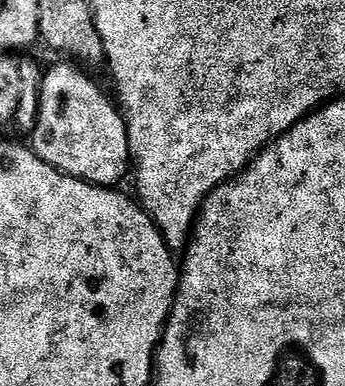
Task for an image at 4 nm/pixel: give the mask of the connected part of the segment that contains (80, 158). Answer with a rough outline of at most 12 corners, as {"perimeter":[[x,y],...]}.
{"perimeter":[[77,64],[42,75],[32,148],[89,185],[131,168],[119,106]]}

